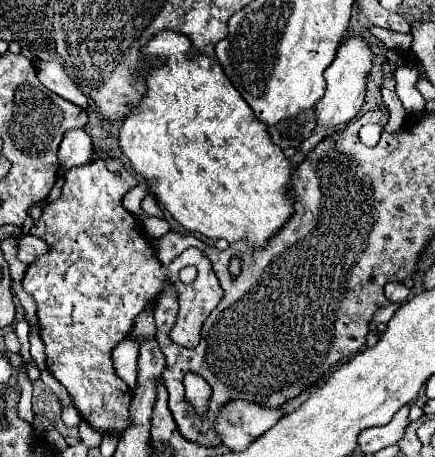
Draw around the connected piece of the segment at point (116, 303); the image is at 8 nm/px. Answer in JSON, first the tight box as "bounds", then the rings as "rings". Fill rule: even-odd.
{"bounds":[22,158,222,434],"rings":[[[106,158],[70,168],[64,174],[64,186],[60,198],[46,204],[42,218],[36,220],[34,226],[30,228],[30,234],[38,236],[48,244],[48,252],[28,266],[26,276],[22,280],[24,290],[34,296],[38,306],[40,338],[44,340],[46,346],[48,370],[68,390],[74,408],[80,412],[80,416],[100,434],[122,434],[130,426],[128,408],[132,392],[128,384],[124,384],[124,380],[118,378],[112,366],[112,350],[130,336],[136,316],[148,306],[156,304],[160,292],[166,288],[166,282],[171,282],[178,292],[178,304],[180,304],[176,328],[170,330],[170,340],[186,348],[194,348],[194,344],[200,342],[202,322],[218,306],[218,300],[222,300],[222,288],[214,276],[212,264],[200,250],[188,248],[188,252],[182,252],[168,266],[160,264],[156,250],[150,246],[136,216],[122,206],[124,194],[132,190],[136,184],[138,184],[136,174],[128,170],[122,160],[116,158]],[[190,264],[198,268],[198,276],[192,284],[182,284],[178,272],[180,268]]]}

